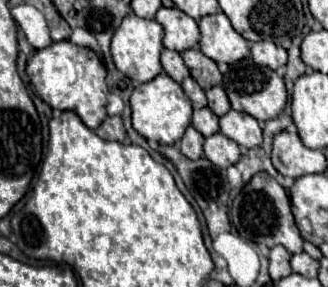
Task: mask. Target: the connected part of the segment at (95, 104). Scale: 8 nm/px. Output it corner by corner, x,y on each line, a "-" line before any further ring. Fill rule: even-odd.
58,41
48,45
46,49
38,49
30,59
26,73
30,77
30,85
36,95
48,103
52,109
74,111
88,129
96,129
106,115
106,71
100,59
88,47
72,45
70,41

